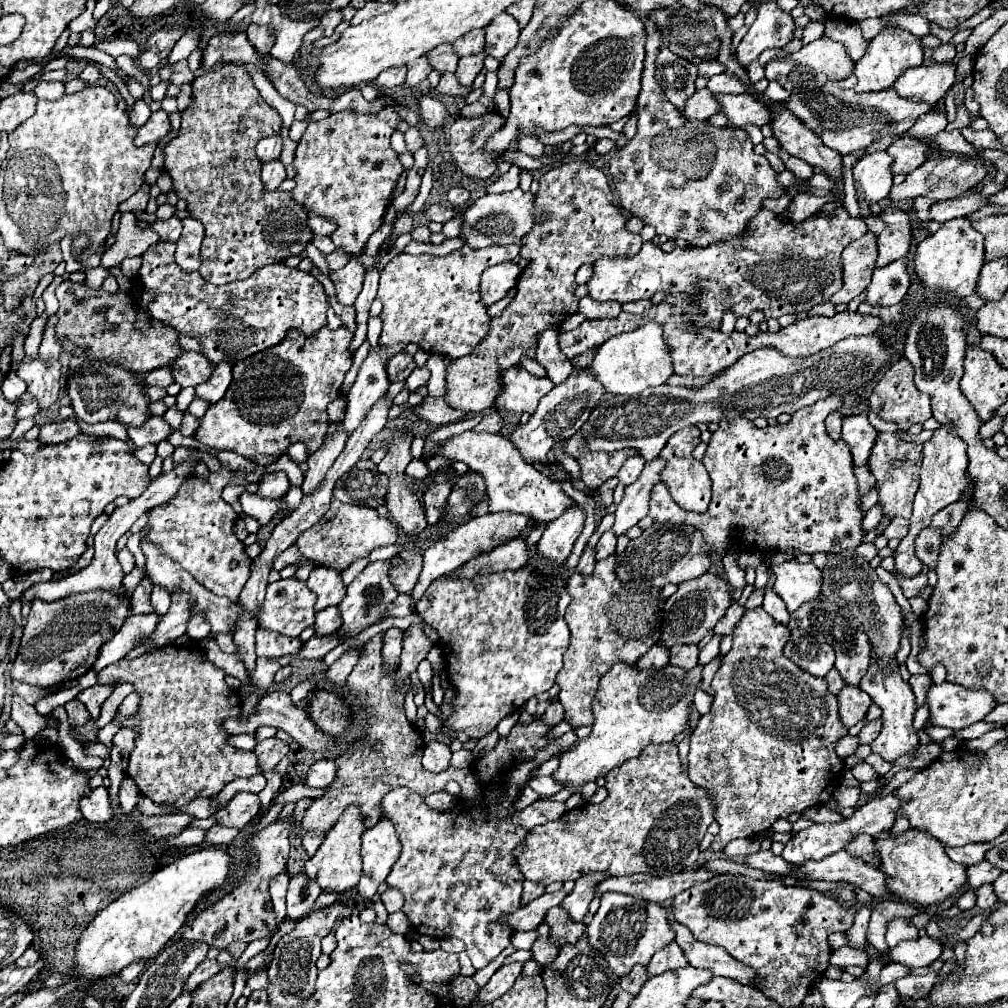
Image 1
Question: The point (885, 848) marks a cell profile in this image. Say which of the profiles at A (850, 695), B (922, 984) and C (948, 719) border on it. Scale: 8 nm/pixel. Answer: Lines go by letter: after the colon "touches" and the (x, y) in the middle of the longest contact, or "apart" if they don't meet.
A: apart
B: apart
C: apart

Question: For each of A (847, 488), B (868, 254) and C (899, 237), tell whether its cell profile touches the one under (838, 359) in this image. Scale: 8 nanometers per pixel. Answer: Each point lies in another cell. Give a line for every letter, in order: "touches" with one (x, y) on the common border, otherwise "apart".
A: touches (818, 400)
B: apart
C: apart

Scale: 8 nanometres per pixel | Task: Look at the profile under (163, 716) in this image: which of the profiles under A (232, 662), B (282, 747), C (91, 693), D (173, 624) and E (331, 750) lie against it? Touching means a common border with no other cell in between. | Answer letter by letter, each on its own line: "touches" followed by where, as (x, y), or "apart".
A: touches (212, 663)
B: touches (256, 761)
C: touches (105, 685)
D: touches (158, 648)
E: touches (226, 718)

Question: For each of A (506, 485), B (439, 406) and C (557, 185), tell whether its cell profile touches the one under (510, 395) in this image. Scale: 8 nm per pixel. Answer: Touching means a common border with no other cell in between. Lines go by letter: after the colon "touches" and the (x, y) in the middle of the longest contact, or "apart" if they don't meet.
A: apart
B: apart
C: touches (499, 383)

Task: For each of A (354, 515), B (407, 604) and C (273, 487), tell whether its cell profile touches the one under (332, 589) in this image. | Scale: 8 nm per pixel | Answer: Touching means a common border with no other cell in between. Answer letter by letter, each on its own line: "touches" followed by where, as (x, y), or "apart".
A: touches (330, 567)
B: apart
C: apart

